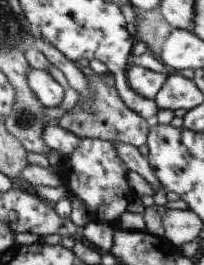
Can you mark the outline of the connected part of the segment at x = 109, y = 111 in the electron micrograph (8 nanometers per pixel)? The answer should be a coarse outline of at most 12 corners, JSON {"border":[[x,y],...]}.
{"border":[[106,74],[87,77],[86,101],[57,120],[82,138],[147,143],[147,120]]}

